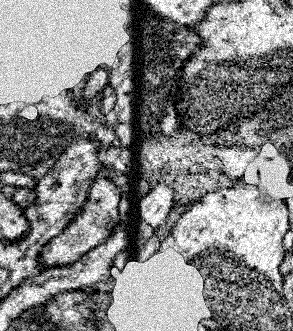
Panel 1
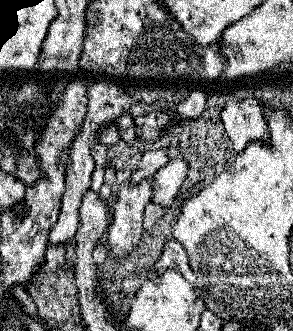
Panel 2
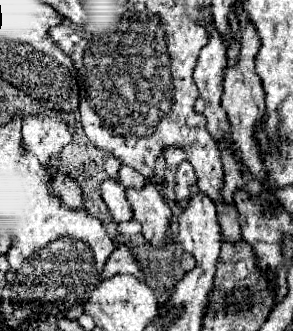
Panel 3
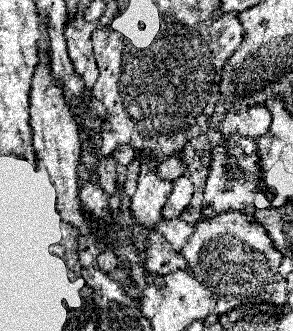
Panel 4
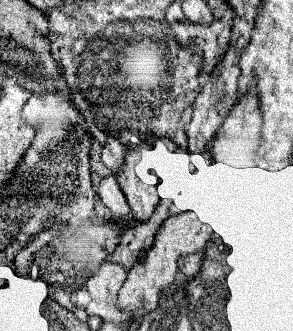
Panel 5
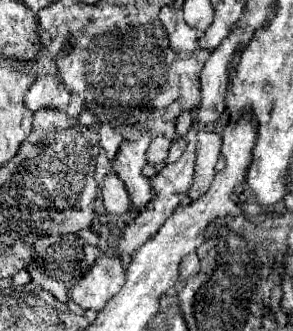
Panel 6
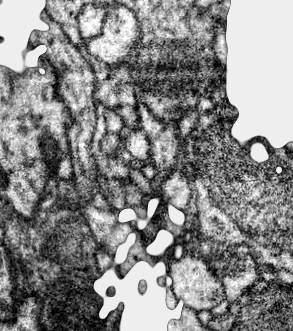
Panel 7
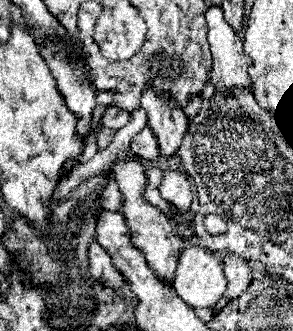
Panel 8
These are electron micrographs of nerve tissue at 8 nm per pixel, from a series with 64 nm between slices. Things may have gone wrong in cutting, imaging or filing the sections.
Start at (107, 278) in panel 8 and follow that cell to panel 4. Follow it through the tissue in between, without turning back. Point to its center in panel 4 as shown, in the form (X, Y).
(107, 261)

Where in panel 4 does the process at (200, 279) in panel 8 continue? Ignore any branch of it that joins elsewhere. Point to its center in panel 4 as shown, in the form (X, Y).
(171, 311)

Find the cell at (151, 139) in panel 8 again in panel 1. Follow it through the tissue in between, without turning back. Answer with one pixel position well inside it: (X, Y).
(123, 159)

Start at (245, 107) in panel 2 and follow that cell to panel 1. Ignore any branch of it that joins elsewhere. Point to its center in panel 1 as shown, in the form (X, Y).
(241, 160)

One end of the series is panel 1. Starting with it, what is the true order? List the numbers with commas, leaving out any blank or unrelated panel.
1, 2, 3, 4, 5, 6, 7, 8

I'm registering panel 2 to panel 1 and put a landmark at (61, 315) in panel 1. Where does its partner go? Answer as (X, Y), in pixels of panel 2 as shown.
(51, 309)

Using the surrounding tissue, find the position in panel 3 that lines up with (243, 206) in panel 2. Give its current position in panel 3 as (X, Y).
(45, 218)

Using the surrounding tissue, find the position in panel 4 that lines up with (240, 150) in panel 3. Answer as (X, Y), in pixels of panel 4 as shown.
(52, 150)

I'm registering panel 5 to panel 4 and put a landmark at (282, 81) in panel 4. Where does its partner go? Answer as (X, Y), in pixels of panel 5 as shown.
(10, 81)

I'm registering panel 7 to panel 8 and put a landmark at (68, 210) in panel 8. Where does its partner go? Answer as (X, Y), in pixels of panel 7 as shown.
(67, 213)

